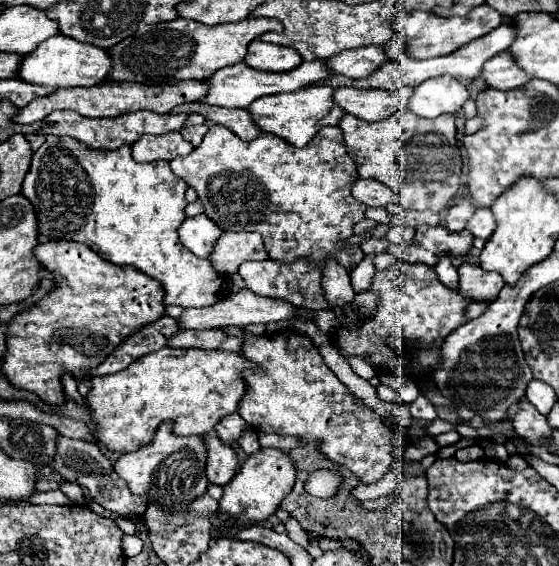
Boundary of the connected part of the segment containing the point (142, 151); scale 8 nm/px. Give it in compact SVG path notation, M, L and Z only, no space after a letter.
M171 131L159 137L143 135L137 143L133 143L133 159L141 163L159 161L159 159L175 159L179 155L189 155L193 151L193 145L187 143L179 131Z

